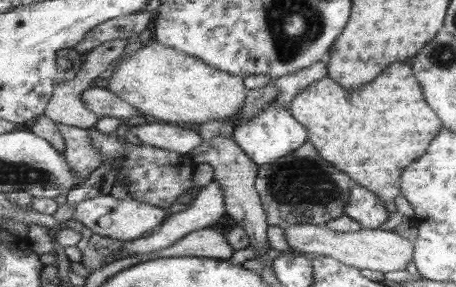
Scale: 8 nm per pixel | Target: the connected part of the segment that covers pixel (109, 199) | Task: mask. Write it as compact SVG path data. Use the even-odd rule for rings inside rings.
M100 194L77 204L75 218L92 229L94 233L98 232L104 237L131 242L143 238L146 233L155 231L165 222L168 215L168 210L158 205L138 201L129 195L123 199L117 199L110 194Z

